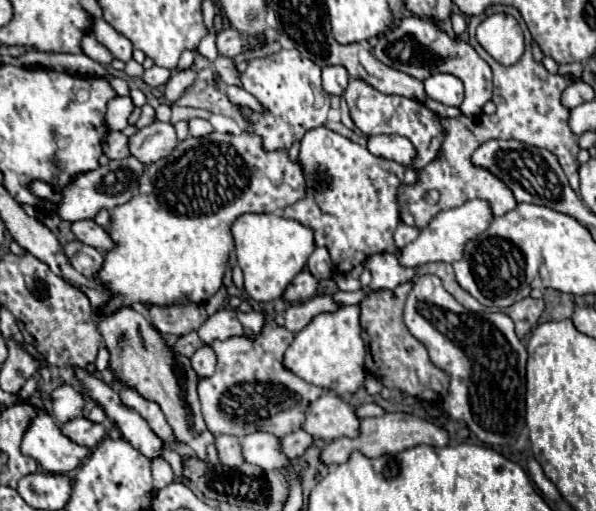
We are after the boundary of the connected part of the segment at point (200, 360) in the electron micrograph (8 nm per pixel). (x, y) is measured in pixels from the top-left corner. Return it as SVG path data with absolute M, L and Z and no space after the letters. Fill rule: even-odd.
M201 347L195 351L195 355L191 357L191 365L197 371L199 377L209 377L215 369L215 353L211 347Z

